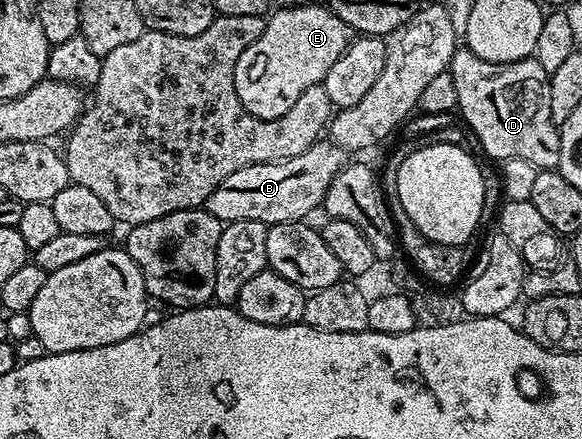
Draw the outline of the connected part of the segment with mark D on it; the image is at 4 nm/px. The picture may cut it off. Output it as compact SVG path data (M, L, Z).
M468 48L456 49L451 57L449 73L453 76L453 84L457 87L458 113L463 113L467 126L479 137L479 146L491 158L520 158L529 160L529 164L541 170L553 170L558 167L561 156L561 140L559 126L551 119L549 108L549 84L551 75L541 68L535 57L519 59L516 62L493 63L482 59Z

